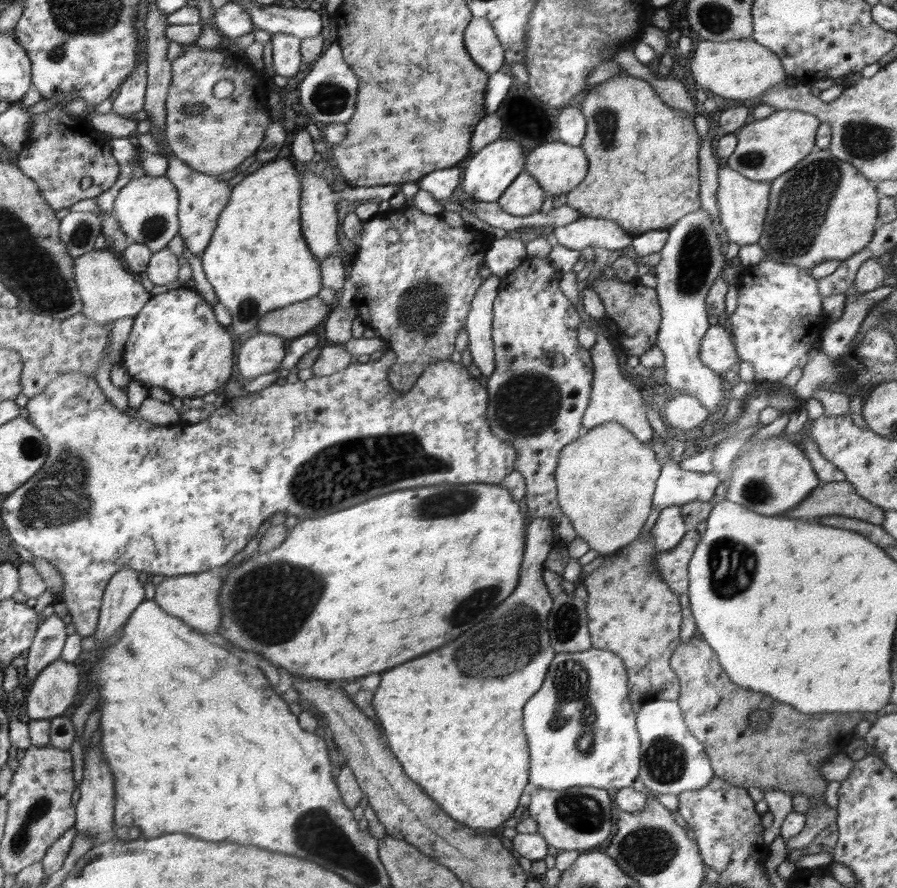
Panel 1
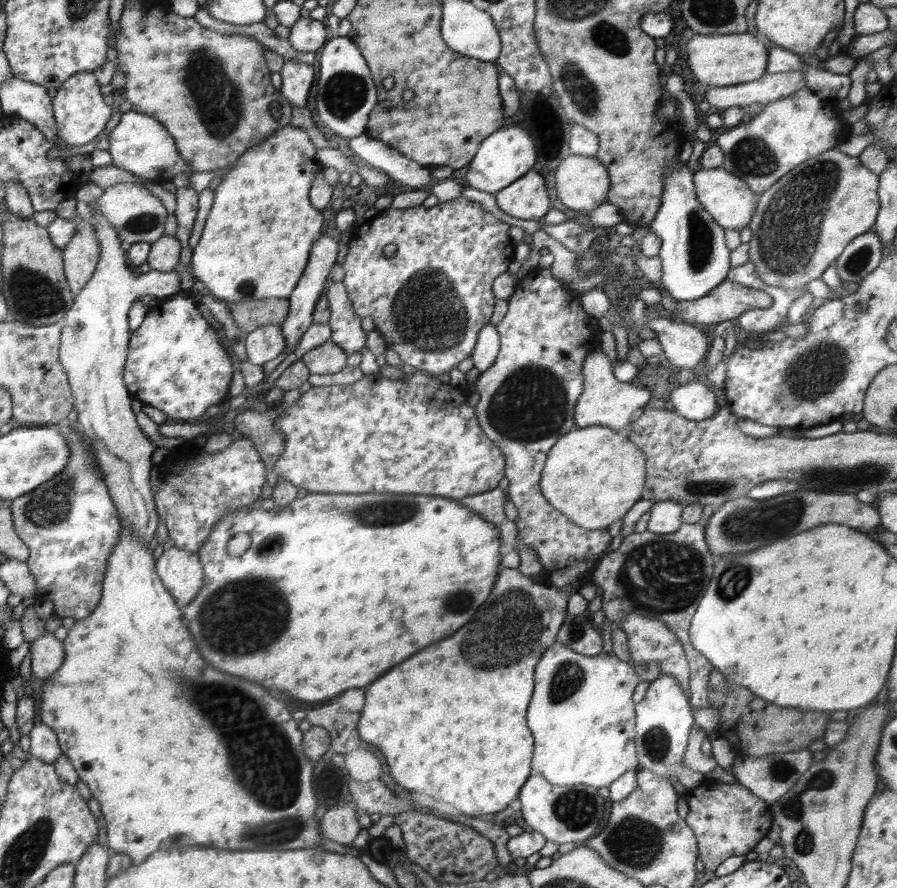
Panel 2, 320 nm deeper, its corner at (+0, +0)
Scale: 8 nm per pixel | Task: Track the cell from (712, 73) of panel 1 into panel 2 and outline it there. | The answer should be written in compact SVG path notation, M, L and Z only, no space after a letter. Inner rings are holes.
M752 33L694 34L686 48L688 64L700 84L706 82L710 87L739 85L758 80L766 73L768 47Z

